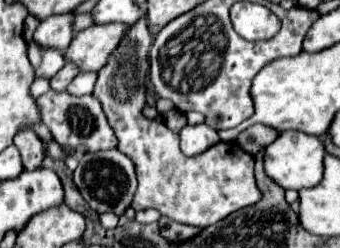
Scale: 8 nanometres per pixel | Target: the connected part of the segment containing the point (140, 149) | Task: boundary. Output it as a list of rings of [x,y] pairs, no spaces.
[[[146,19],[130,25],[116,55],[112,55],[112,59],[98,71],[92,95],[100,99],[104,115],[108,115],[108,123],[112,123],[112,129],[116,131],[118,149],[128,155],[136,167],[138,189],[132,199],[132,209],[156,209],[178,223],[204,229],[260,199],[260,191],[254,183],[254,157],[242,151],[236,143],[222,141],[200,155],[186,157],[178,147],[176,133],[162,121],[150,121],[142,115],[142,109],[146,107],[150,45],[152,35],[146,27]]]

